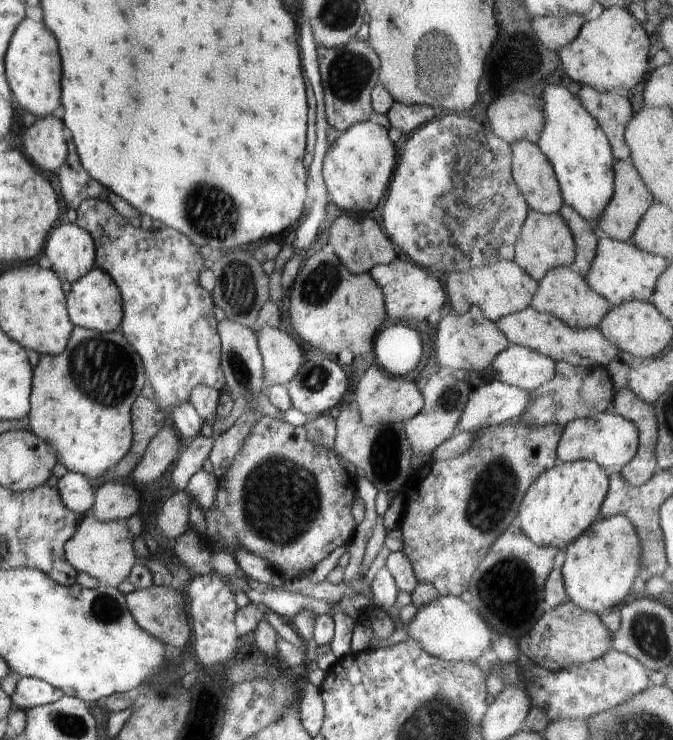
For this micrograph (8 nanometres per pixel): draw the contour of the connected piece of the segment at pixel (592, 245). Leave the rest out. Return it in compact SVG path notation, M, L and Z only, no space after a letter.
M563 205L559 214L565 219L570 228L575 243L575 263L580 269L580 275L584 278L590 271L595 253L599 233L594 225L582 219L572 208Z

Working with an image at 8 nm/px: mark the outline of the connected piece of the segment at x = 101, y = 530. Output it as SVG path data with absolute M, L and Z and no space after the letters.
M88 516L78 526L75 536L65 544L65 558L77 572L88 574L100 585L117 588L129 578L132 567L139 561L133 550L133 541L123 519L99 522Z

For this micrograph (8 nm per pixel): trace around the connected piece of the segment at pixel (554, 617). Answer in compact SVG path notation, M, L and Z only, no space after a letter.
M565 601L556 607L548 608L524 638L520 638L521 655L525 655L534 665L548 671L560 671L572 664L588 663L603 657L612 649L614 634L608 633L598 615L576 607Z

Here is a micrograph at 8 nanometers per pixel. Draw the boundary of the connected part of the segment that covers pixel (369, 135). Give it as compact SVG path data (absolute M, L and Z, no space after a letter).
M373 119L352 124L344 133L339 134L334 146L330 146L324 156L322 174L329 199L342 210L350 210L354 214L370 214L382 197L388 194L398 149L390 141L388 130Z

